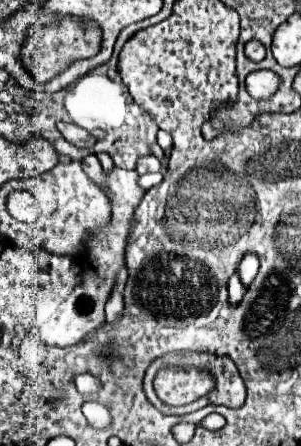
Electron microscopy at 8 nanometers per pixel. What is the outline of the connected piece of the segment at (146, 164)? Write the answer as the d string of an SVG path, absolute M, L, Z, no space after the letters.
M153 154L141 156L141 158L137 160L137 166L135 166L135 170L137 170L139 174L147 174L147 172L159 172L159 168L161 168L161 164L159 164L159 160L157 160Z

